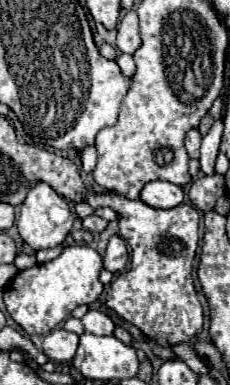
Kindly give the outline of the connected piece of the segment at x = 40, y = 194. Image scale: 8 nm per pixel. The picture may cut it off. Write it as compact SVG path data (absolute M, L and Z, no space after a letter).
M37 182L29 190L27 198L21 204L21 214L19 214L19 220L17 220L17 228L19 228L21 238L35 250L55 248L65 240L71 226L73 226L73 214L69 210L67 200L63 196L59 196L49 184Z

